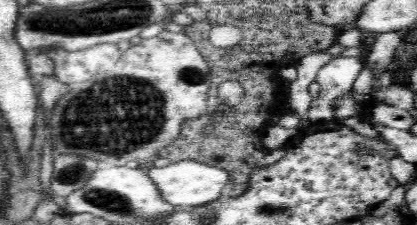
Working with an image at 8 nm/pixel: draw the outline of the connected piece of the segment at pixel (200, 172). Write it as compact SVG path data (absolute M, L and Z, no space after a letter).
M193 160L175 162L166 167L151 166L151 170L146 170L146 173L158 186L162 199L179 208L196 207L217 200L225 195L230 184L230 176L226 170Z

